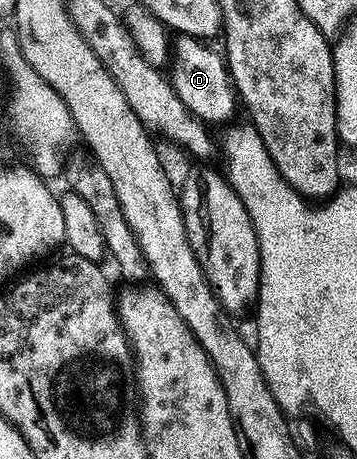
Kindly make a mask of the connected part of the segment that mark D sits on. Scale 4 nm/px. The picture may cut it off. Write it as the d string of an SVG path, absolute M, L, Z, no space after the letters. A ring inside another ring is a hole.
M177 34L171 42L171 65L167 70L167 78L173 83L175 96L183 100L193 117L200 118L206 124L225 124L232 119L229 117L232 116L233 109L238 109L239 98L224 57L218 51L216 54L209 46L212 45L208 41L190 34Z

